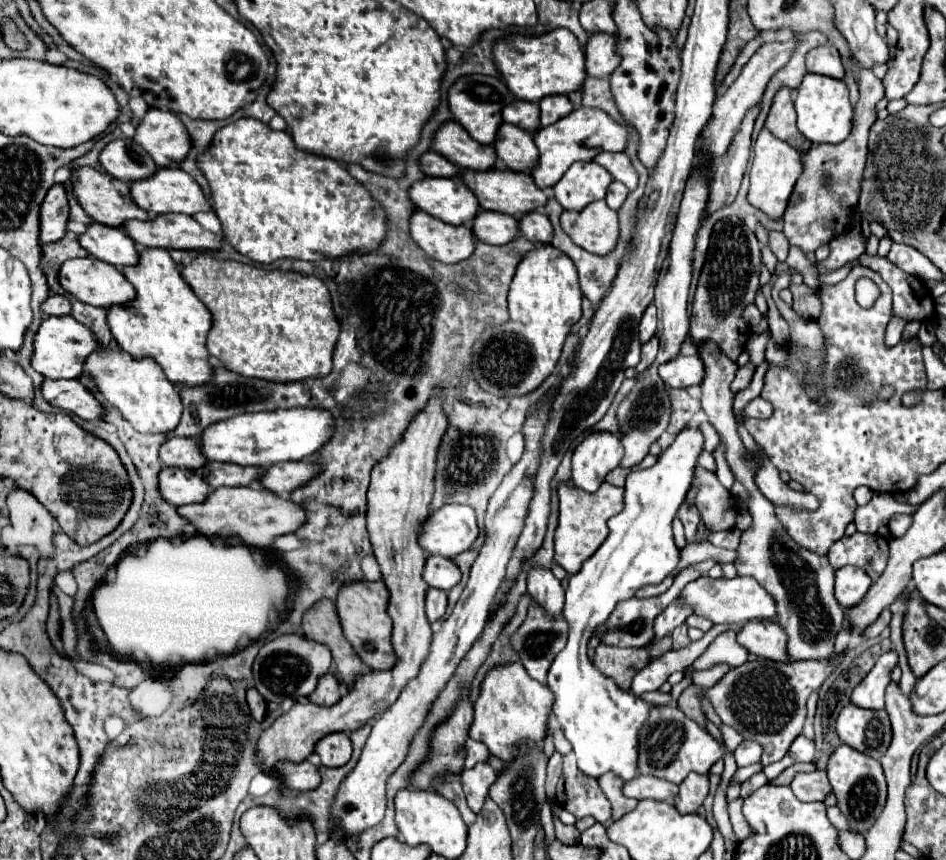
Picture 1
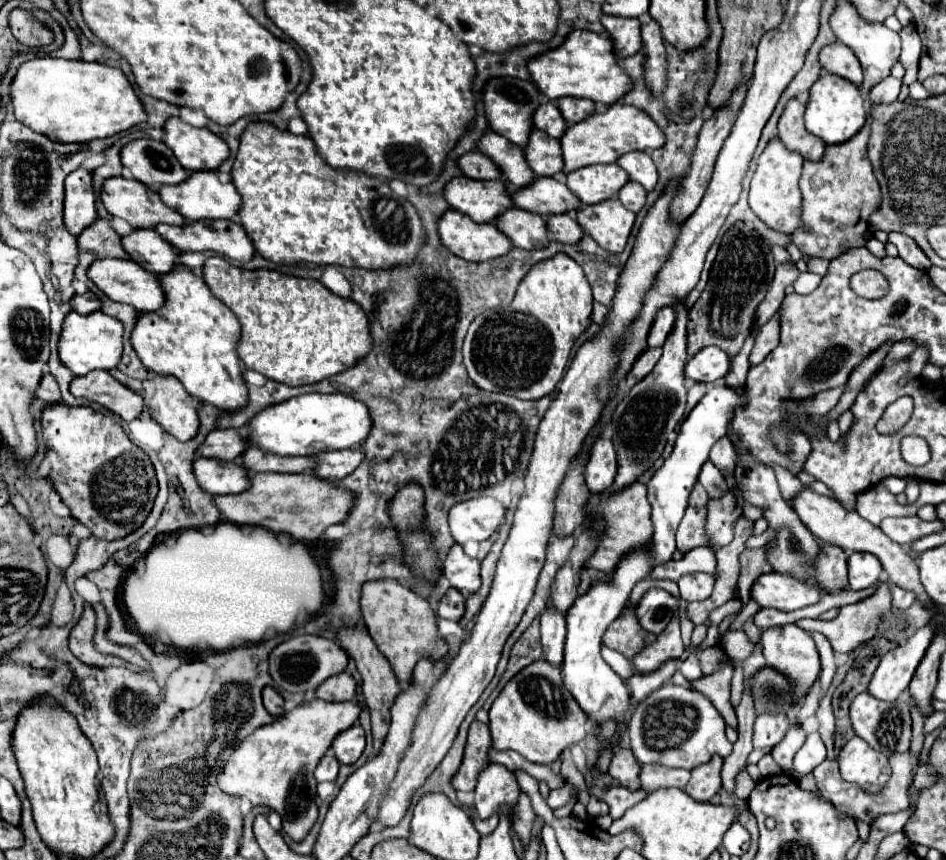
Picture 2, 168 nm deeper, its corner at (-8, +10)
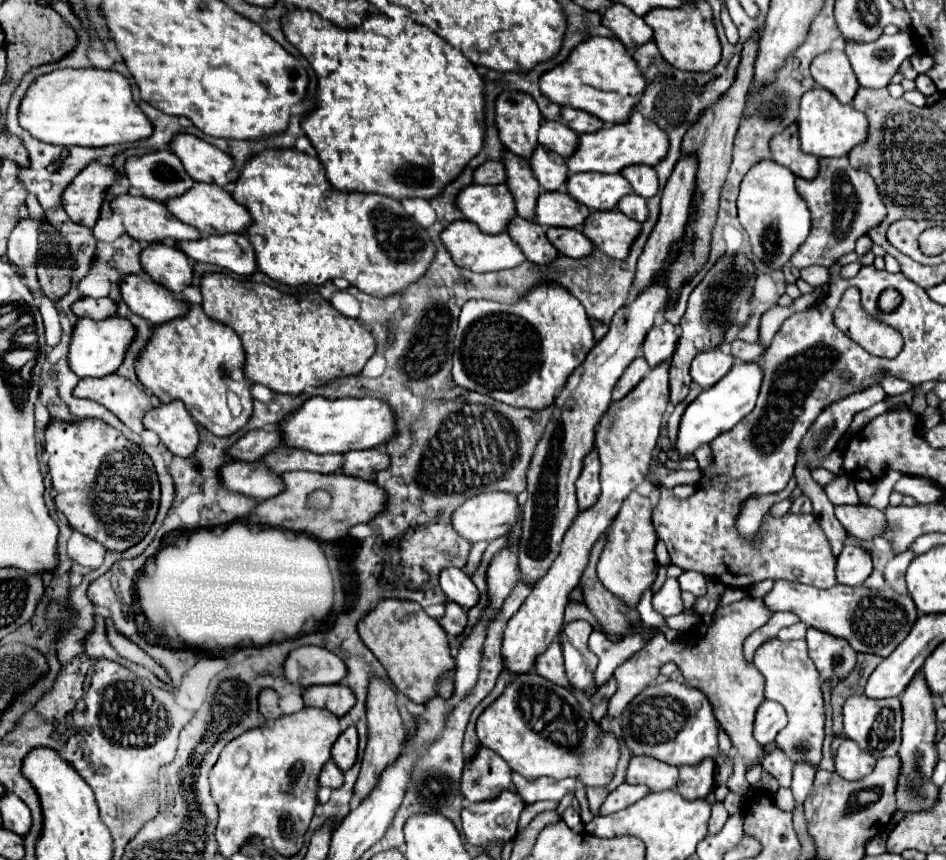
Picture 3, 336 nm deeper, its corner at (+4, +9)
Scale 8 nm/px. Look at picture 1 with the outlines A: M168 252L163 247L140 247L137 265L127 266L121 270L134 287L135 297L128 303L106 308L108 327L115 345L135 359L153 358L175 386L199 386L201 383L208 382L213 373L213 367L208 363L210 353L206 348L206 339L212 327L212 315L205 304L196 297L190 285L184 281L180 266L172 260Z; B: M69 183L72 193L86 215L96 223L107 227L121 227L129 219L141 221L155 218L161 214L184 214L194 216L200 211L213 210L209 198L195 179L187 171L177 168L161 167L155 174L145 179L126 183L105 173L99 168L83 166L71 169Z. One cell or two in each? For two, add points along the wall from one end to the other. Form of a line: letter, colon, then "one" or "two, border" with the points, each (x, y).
A: one
B: two, border (129, 184), (128, 191), (130, 197), (151, 217)

